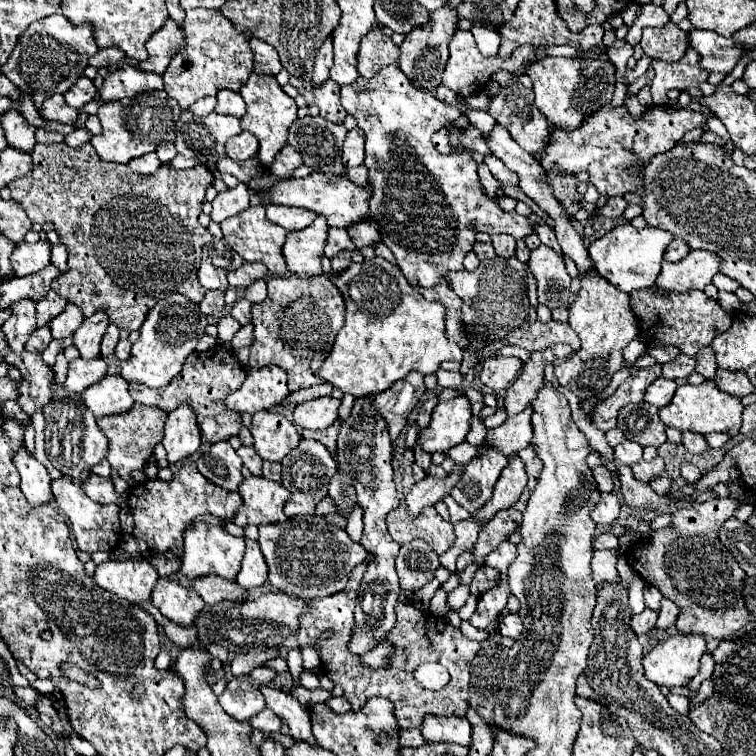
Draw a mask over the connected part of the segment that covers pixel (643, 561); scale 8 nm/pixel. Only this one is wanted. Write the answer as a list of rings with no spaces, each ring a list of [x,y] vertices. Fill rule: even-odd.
[[[714,498],[714,500],[702,502],[702,504],[692,504],[692,506],[688,506],[688,508],[680,508],[680,510],[676,510],[676,512],[672,514],[672,522],[670,522],[668,528],[658,530],[658,532],[652,532],[652,538],[650,538],[650,540],[646,540],[646,542],[642,542],[642,544],[636,542],[636,544],[630,548],[630,552],[628,552],[628,560],[630,560],[632,568],[634,568],[644,580],[648,580],[652,586],[656,586],[656,588],[662,592],[662,596],[670,598],[670,600],[680,608],[680,614],[678,614],[678,620],[676,620],[676,628],[678,628],[680,632],[684,632],[684,634],[702,634],[702,636],[712,636],[712,638],[724,640],[724,638],[732,636],[738,628],[742,628],[744,624],[748,624],[748,620],[750,620],[750,614],[746,614],[746,606],[744,606],[744,602],[742,602],[742,580],[744,580],[746,574],[744,574],[744,570],[738,566],[738,562],[730,556],[730,552],[728,552],[728,550],[720,544],[720,540],[718,540],[718,528],[734,514],[734,510],[736,510],[738,504],[740,504],[740,502],[736,502],[734,498]]]

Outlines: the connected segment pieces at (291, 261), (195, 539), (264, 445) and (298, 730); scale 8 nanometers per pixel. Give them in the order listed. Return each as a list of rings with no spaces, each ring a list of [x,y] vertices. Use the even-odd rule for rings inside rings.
[[[318,216],[312,226],[300,232],[288,232],[284,244],[284,260],[288,272],[298,276],[316,276],[322,274],[320,258],[324,256],[324,242],[326,242],[326,218]]]
[[[204,522],[192,524],[184,532],[184,556],[182,556],[180,572],[186,578],[216,574],[216,576],[222,576],[226,580],[234,580],[238,570],[240,570],[244,550],[246,550],[244,538],[236,538],[236,536],[228,534],[224,528],[214,526],[214,524],[204,524]]]
[[[258,412],[252,416],[250,432],[254,436],[254,448],[262,460],[280,462],[290,450],[298,446],[296,426],[282,414]]]
[[[262,686],[264,688],[264,698],[266,698],[266,706],[270,710],[274,710],[282,720],[288,722],[290,726],[290,736],[296,740],[306,740],[310,744],[316,744],[312,730],[310,730],[310,716],[308,710],[302,708],[302,704],[298,700],[294,700],[292,696],[288,696],[286,692],[272,688],[272,686]]]

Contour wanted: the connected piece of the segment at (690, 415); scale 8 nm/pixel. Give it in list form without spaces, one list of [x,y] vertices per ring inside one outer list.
[[[704,380],[700,386],[678,386],[672,402],[664,408],[660,408],[660,418],[666,426],[674,426],[678,430],[690,430],[698,434],[710,434],[710,432],[726,432],[730,436],[736,436],[742,428],[742,402],[738,396],[730,396],[722,392],[714,380]]]

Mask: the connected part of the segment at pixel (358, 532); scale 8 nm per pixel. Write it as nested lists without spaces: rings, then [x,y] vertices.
[[[354,504],[352,514],[349,515],[346,530],[350,534],[350,538],[354,538],[355,542],[360,542],[363,532],[363,512],[360,510],[360,504]]]

